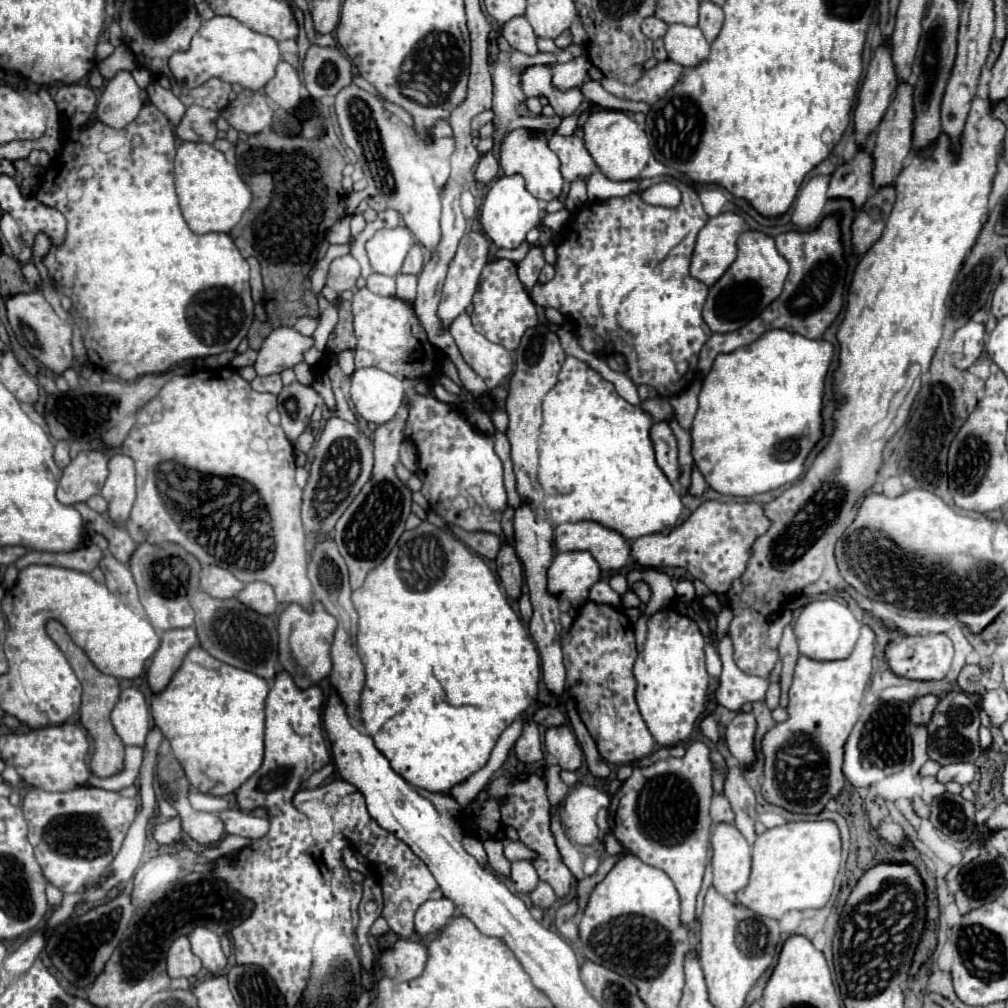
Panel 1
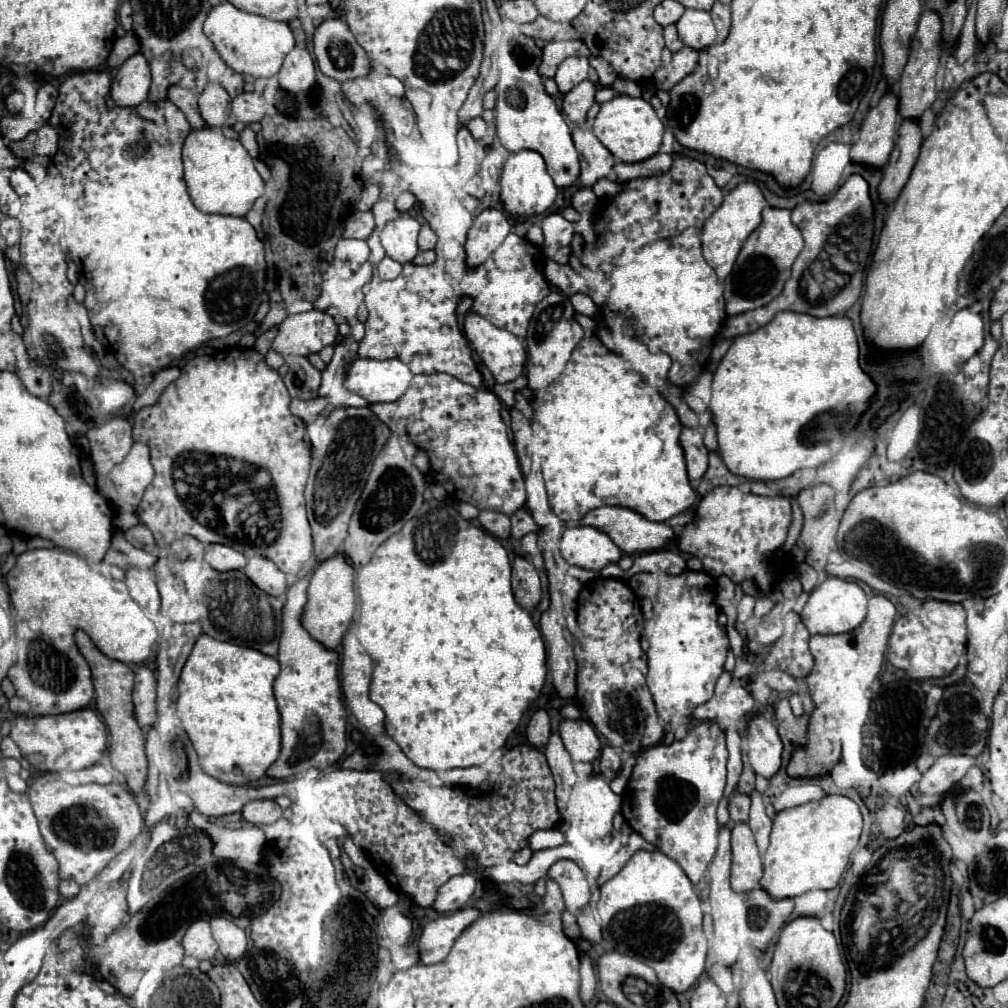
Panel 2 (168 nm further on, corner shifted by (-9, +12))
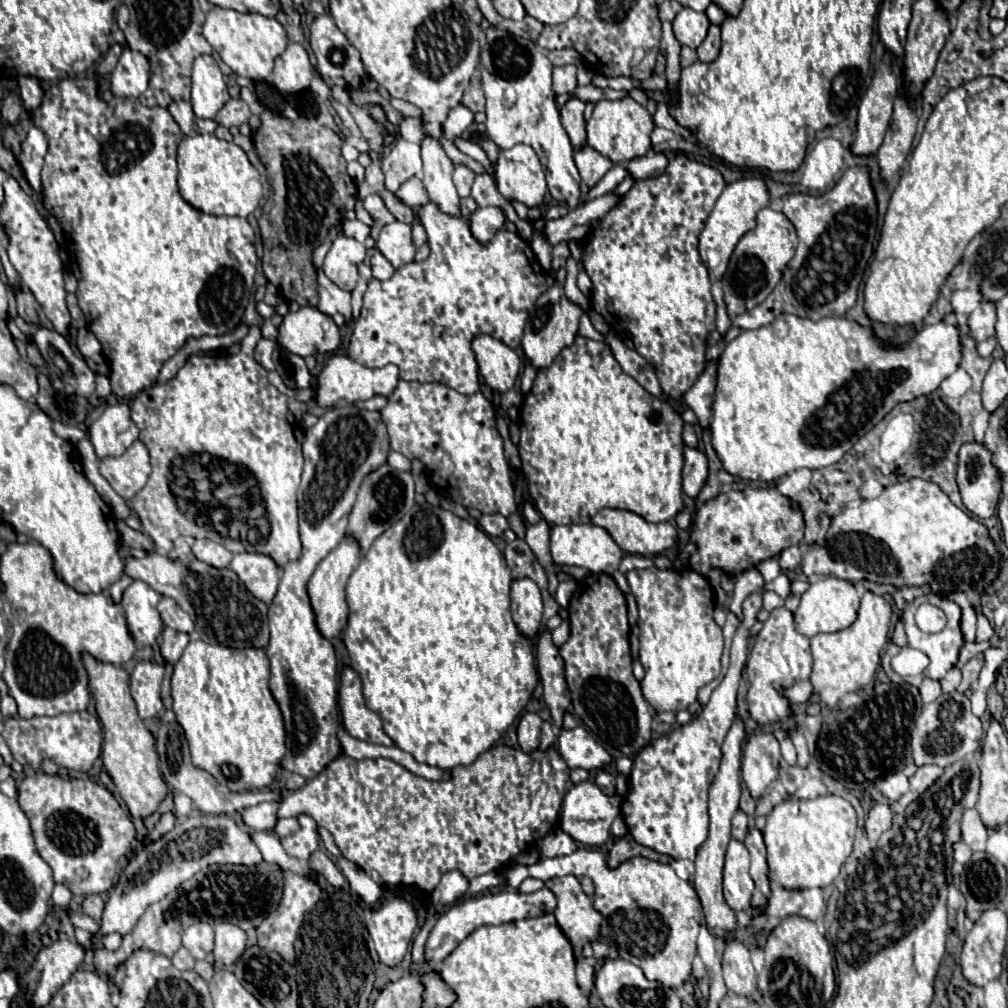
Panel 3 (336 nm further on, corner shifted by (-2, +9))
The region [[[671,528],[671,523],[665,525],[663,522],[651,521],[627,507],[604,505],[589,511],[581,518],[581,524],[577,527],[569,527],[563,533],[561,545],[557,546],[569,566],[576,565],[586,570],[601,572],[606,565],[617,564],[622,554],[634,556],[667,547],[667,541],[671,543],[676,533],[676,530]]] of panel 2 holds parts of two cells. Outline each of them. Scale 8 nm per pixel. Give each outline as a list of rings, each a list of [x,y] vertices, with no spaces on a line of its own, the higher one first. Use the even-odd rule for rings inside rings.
[[[604,505],[597,507],[597,509],[592,509],[592,511],[589,511],[581,518],[580,525],[595,527],[595,529],[607,533],[615,545],[621,549],[622,554],[631,556],[667,547],[667,545],[669,545],[667,541],[671,543],[676,533],[676,530],[673,531],[673,529],[671,529],[671,523],[665,525],[663,522],[651,521],[643,517],[642,514],[636,513],[635,510],[611,505]]]
[[[586,525],[569,527],[563,533],[561,545],[557,546],[569,566],[576,565],[596,572],[601,572],[611,563],[617,564],[622,557],[621,549],[607,533]]]

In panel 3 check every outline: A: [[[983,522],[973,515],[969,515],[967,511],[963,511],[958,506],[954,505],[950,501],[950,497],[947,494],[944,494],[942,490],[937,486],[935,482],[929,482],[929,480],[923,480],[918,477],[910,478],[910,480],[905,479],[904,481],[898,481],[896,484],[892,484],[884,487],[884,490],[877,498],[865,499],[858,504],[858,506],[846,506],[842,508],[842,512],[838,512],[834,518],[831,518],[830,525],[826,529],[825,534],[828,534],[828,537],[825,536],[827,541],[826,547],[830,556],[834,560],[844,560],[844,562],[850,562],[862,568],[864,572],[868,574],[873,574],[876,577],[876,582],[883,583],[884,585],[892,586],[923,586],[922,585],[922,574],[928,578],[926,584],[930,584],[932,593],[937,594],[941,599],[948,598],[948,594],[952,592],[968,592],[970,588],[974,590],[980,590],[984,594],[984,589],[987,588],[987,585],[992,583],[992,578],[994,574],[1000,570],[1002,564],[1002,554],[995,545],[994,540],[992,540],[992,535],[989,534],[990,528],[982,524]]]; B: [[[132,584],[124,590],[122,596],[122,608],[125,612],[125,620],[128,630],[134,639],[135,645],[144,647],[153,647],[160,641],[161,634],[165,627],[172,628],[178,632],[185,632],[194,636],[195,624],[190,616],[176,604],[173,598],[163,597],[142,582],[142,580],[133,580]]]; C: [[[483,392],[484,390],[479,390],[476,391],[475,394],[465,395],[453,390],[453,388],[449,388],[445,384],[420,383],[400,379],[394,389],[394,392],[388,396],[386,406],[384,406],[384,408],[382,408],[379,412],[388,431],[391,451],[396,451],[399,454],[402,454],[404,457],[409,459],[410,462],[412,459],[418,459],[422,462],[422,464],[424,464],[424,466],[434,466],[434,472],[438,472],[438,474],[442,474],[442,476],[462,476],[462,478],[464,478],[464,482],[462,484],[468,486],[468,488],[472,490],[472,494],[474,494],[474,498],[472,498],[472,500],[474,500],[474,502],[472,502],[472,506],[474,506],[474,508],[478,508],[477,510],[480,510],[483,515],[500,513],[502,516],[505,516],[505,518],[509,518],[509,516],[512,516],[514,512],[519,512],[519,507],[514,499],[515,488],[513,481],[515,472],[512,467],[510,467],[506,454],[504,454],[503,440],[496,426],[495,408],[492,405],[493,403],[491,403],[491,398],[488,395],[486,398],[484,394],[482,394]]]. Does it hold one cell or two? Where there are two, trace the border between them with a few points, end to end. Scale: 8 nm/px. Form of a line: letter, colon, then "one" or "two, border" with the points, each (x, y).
A: one
B: two, border (163, 597), (156, 604), (156, 609), (159, 618), (165, 626)
C: one

